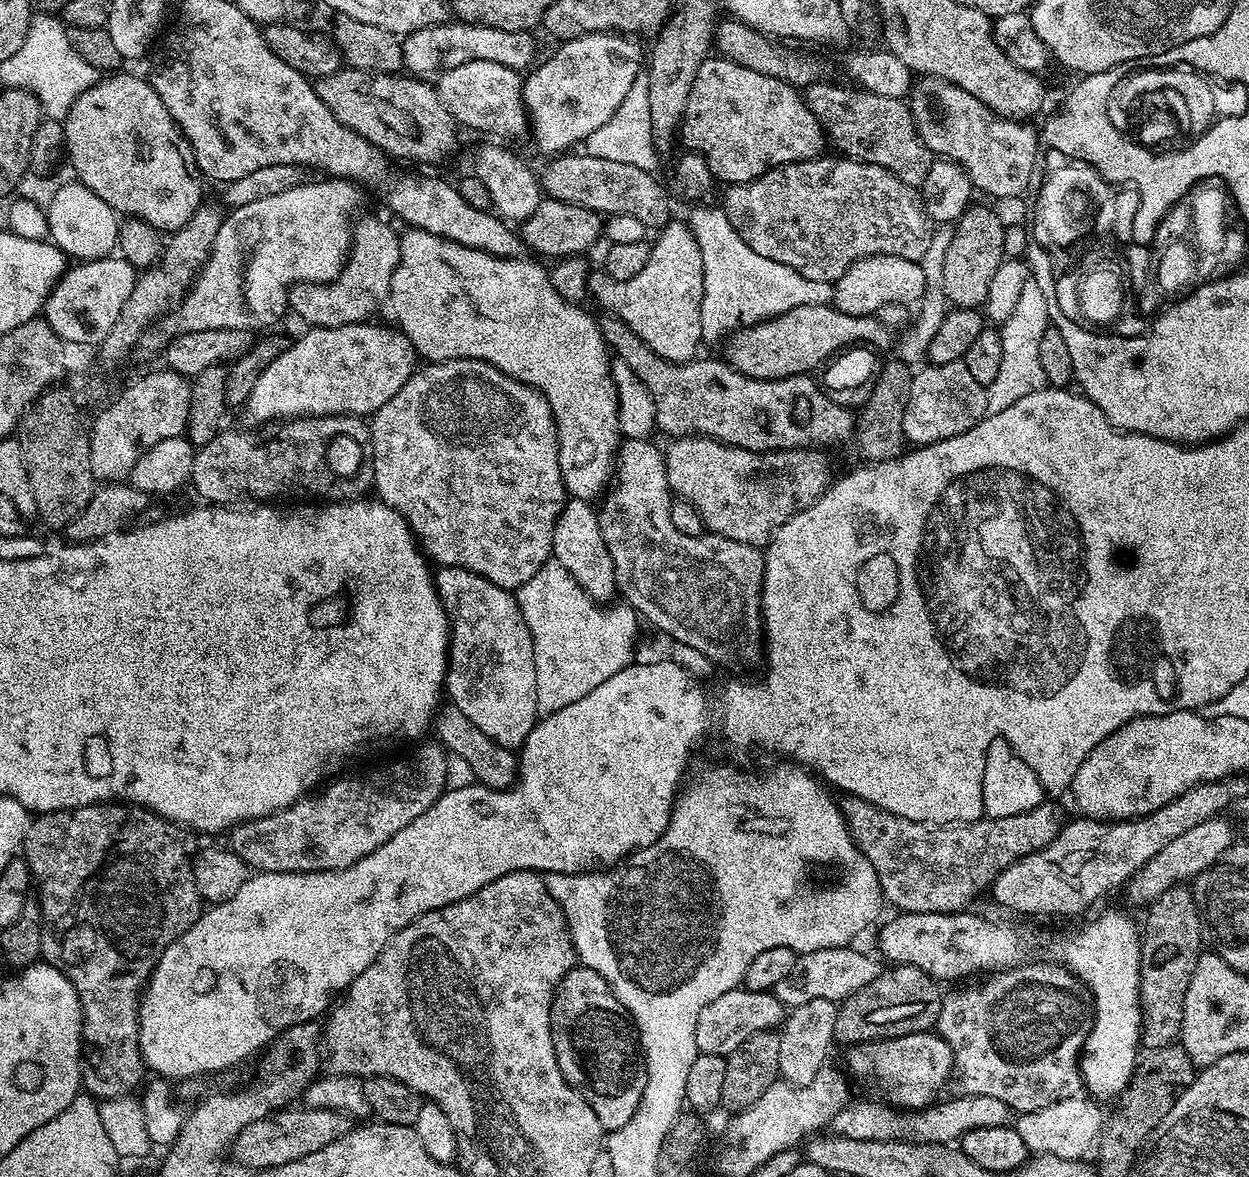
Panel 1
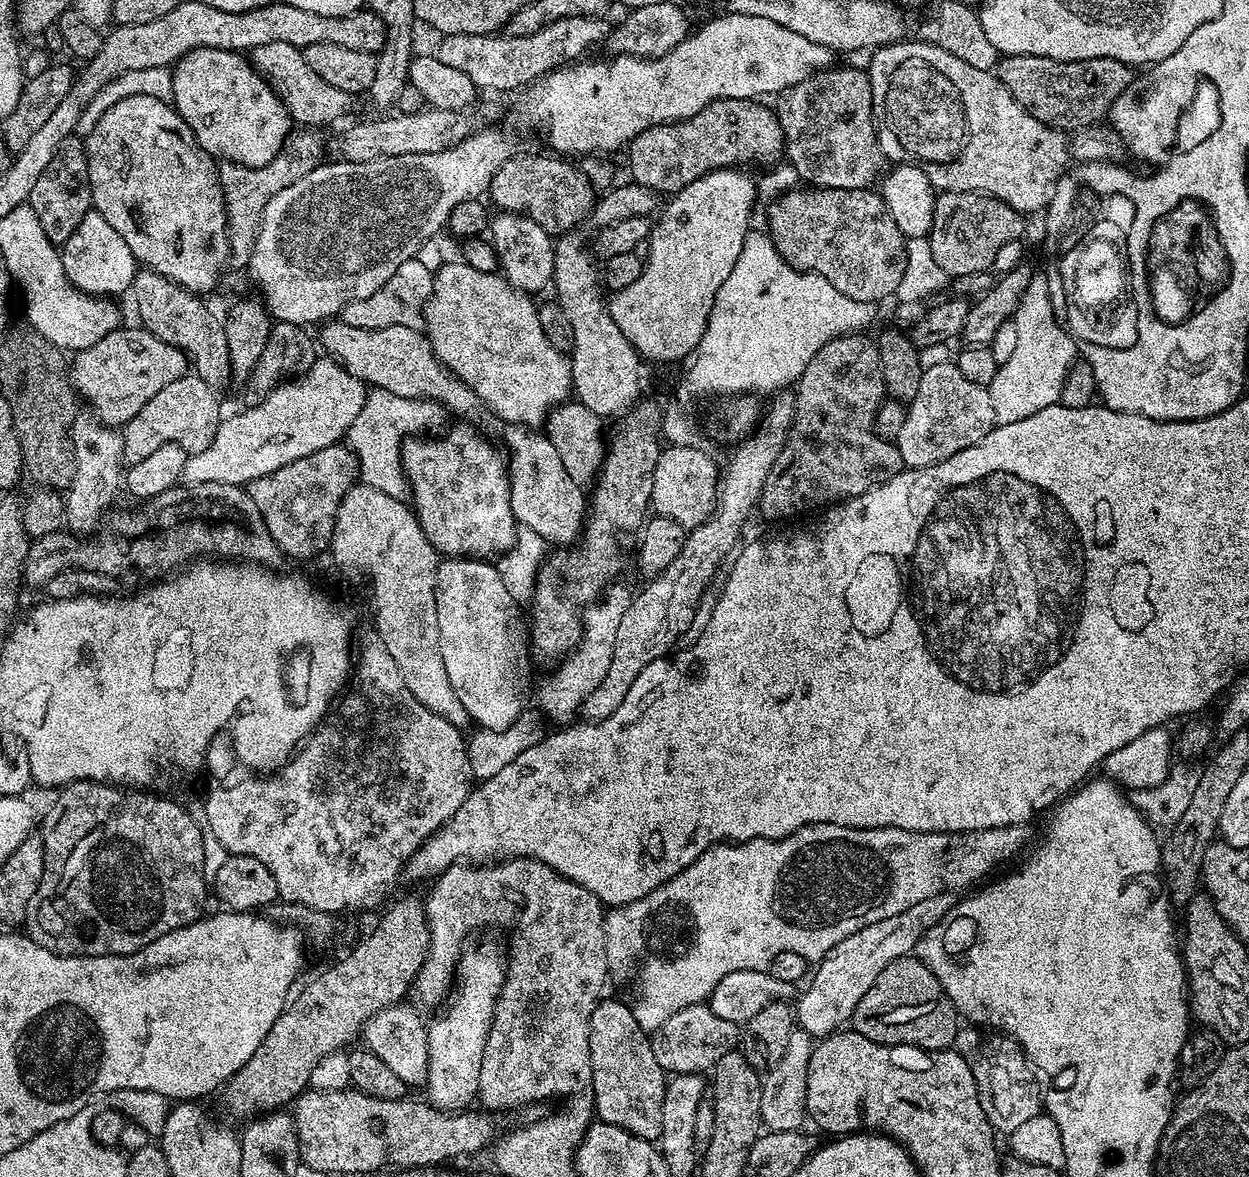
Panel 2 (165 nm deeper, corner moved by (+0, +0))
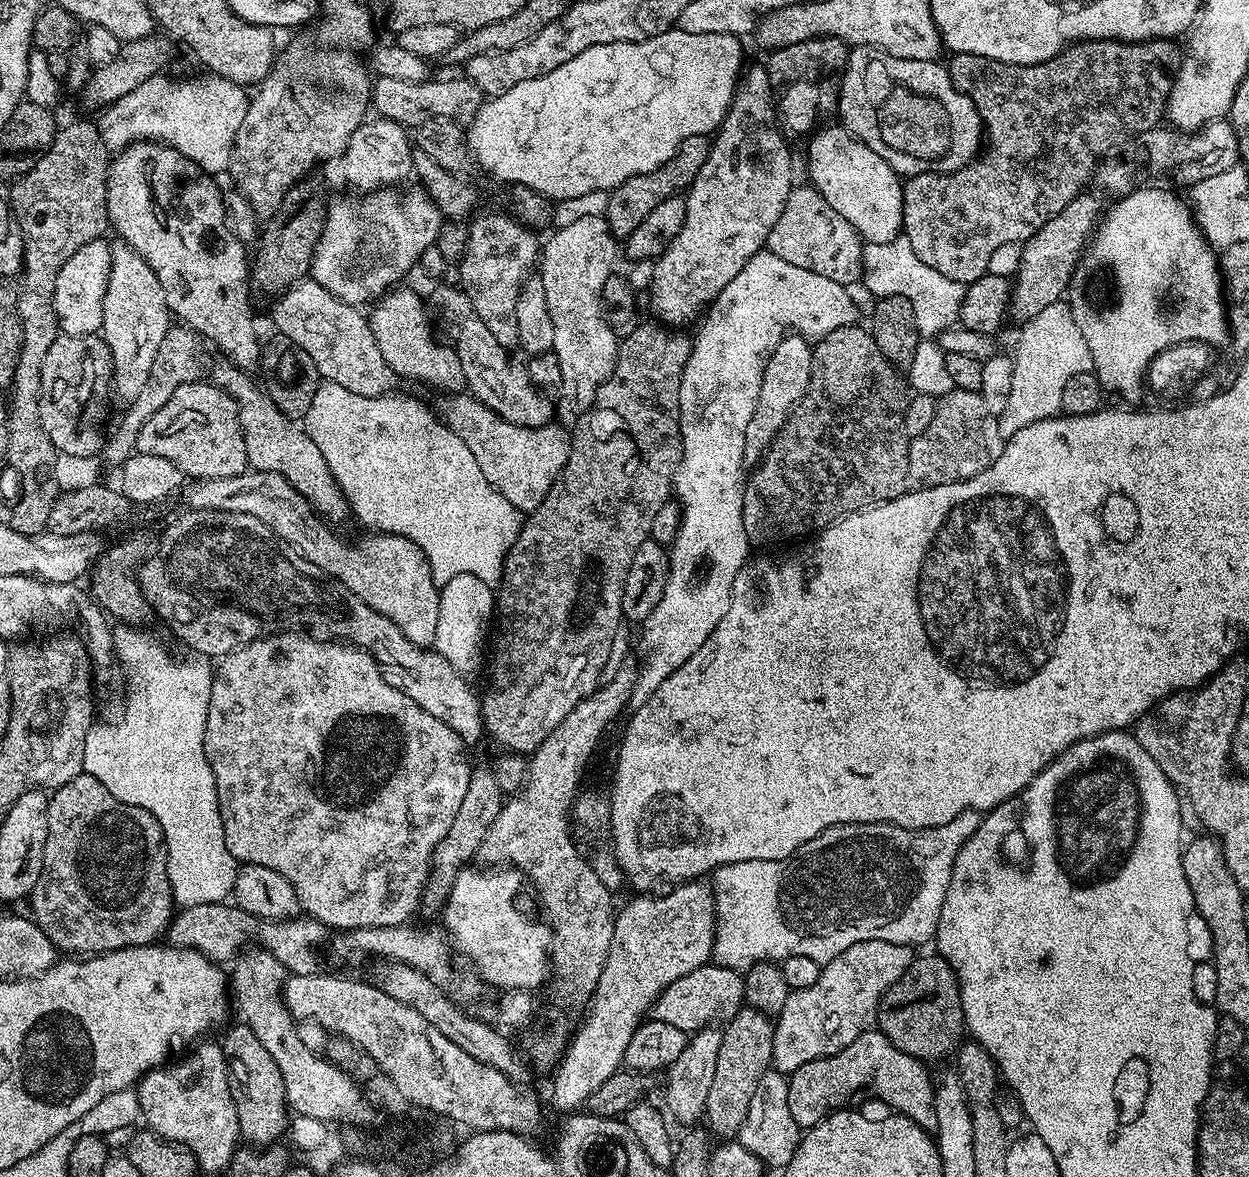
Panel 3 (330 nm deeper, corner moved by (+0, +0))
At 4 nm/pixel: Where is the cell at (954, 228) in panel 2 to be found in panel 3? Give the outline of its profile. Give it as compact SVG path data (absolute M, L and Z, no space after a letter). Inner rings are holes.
M1081 40L1079 44L1069 44L1063 52L1059 52L1054 58L1037 64L1007 64L991 60L978 54L955 53L952 61L947 61L946 67L952 81L961 92L971 96L976 109L980 112L980 119L986 125L986 147L982 154L977 155L966 166L962 166L957 172L923 172L917 176L907 177L903 181L904 190L904 225L902 234L910 242L914 254L926 262L926 266L934 266L938 274L946 274L954 282L965 286L973 284L978 278L982 278L988 272L990 266L990 254L998 250L998 246L1006 246L1006 242L1023 242L1030 239L1046 222L1050 222L1052 216L1059 214L1075 196L1085 191L1088 179L1093 179L1097 171L1097 165L1105 158L1111 157L1112 151L1123 140L1132 142L1137 136L1157 127L1165 119L1168 111L1168 99L1170 90L1176 81L1176 75L1180 73L1182 48L1179 43L1172 40Z

